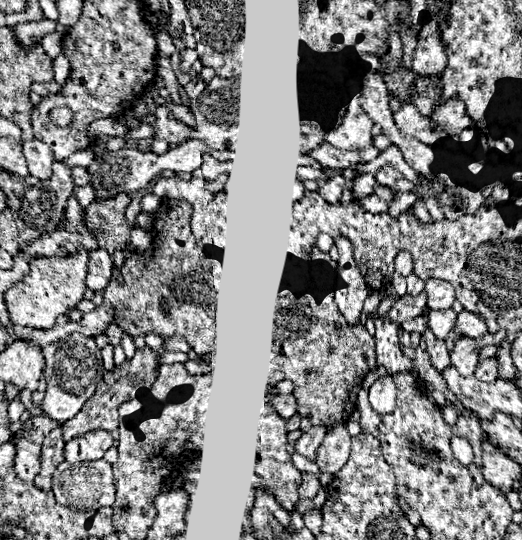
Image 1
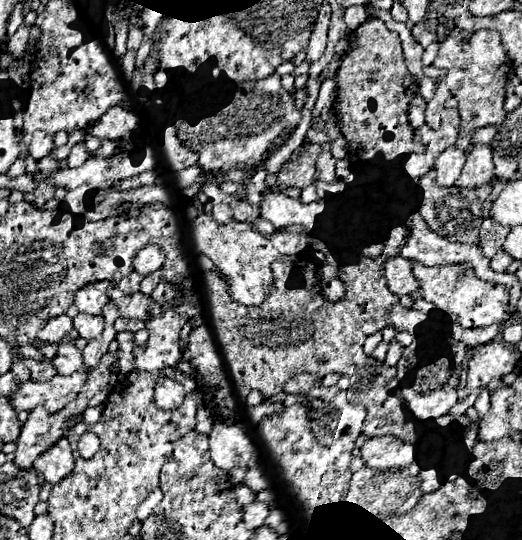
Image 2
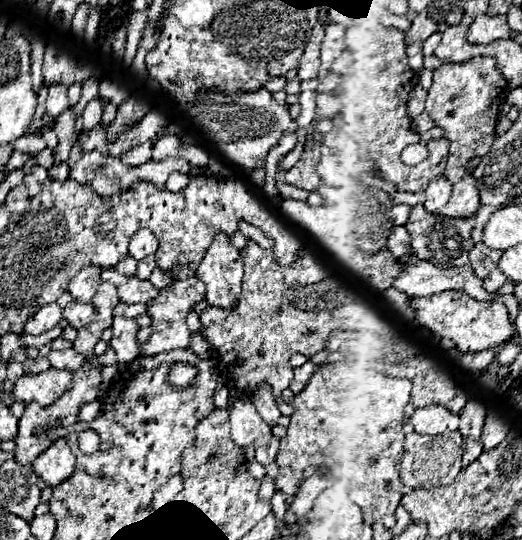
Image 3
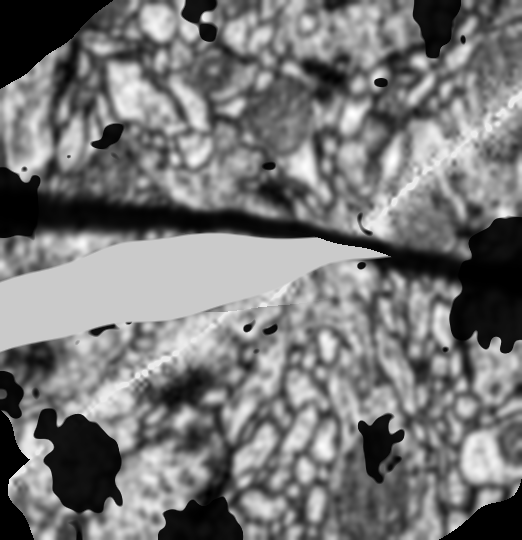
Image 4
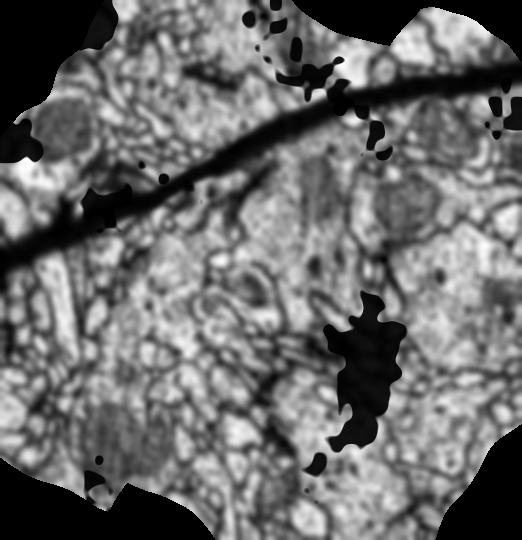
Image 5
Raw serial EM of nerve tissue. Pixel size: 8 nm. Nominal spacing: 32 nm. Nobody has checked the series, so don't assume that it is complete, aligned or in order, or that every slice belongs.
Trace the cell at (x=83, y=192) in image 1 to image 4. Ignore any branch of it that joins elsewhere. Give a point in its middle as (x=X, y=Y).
(x=232, y=109)

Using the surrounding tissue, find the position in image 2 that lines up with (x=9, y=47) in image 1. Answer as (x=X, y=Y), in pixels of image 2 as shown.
(x=480, y=51)

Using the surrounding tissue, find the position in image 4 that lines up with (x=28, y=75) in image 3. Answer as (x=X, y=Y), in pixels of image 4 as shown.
(x=499, y=424)

